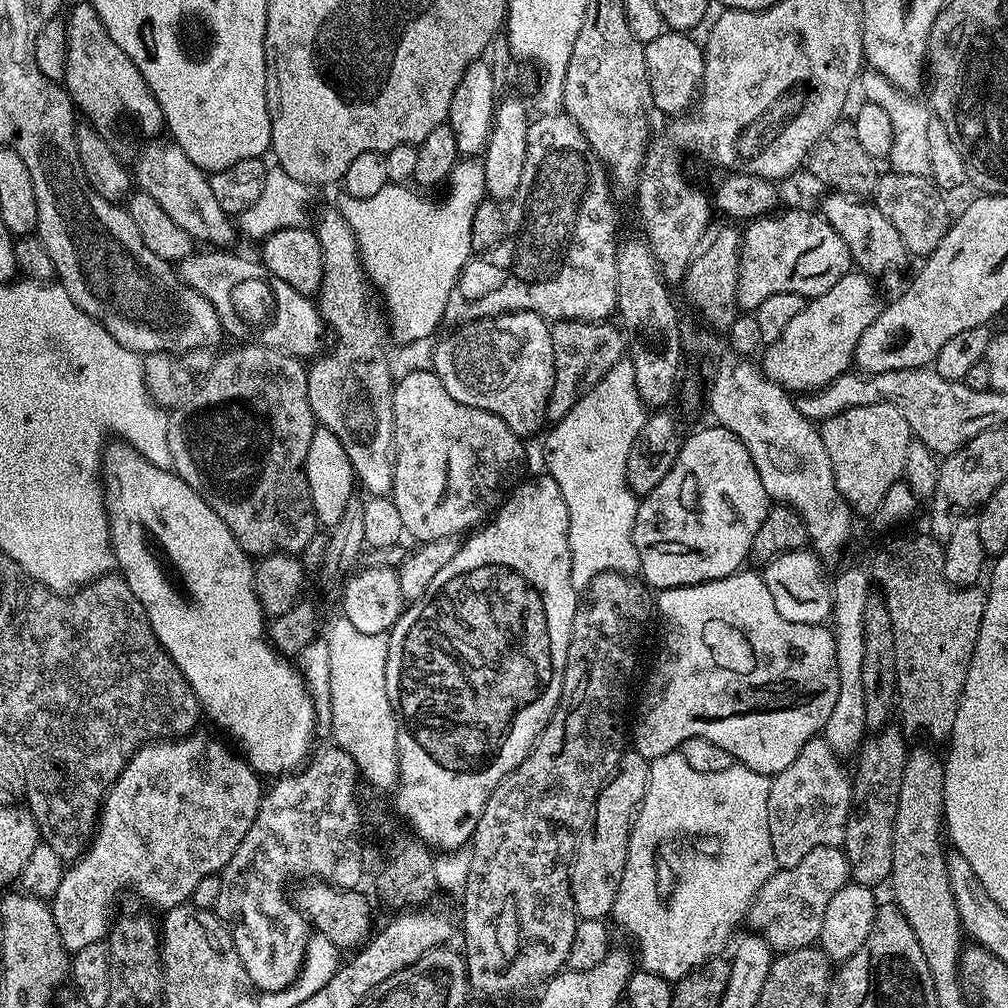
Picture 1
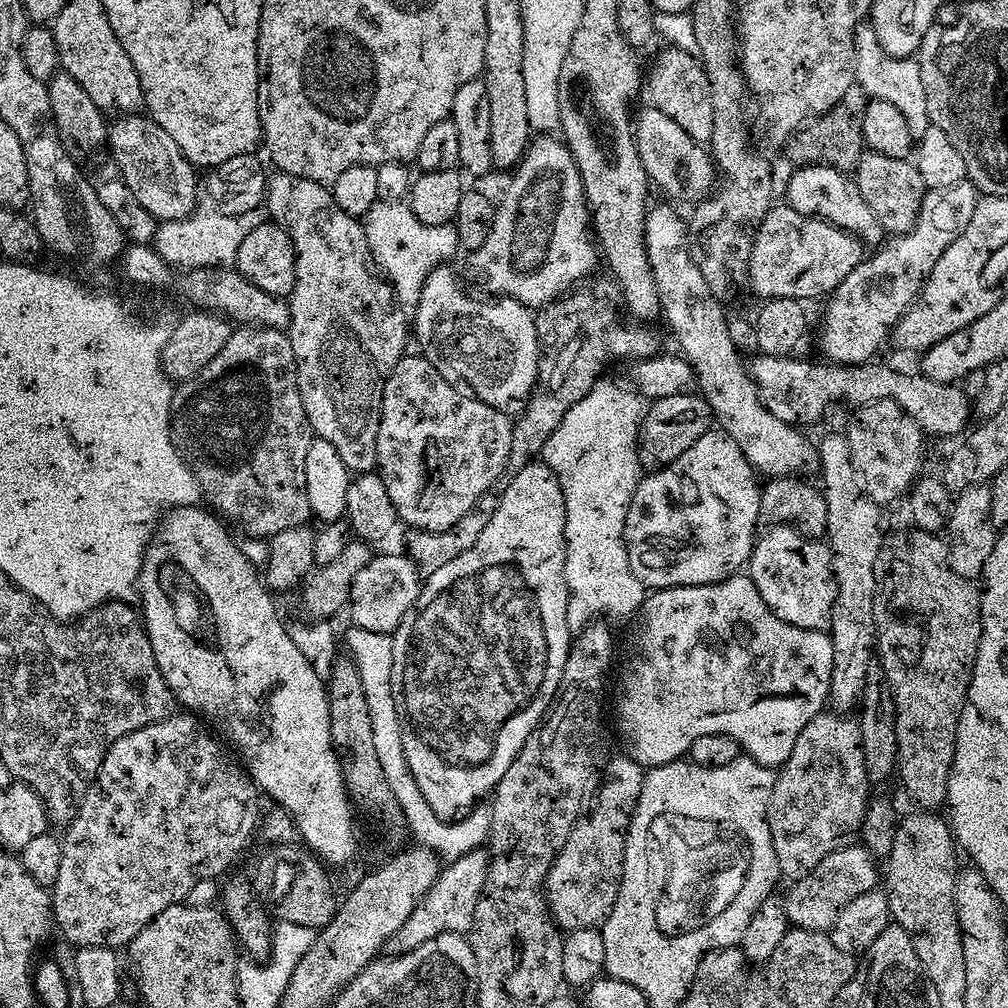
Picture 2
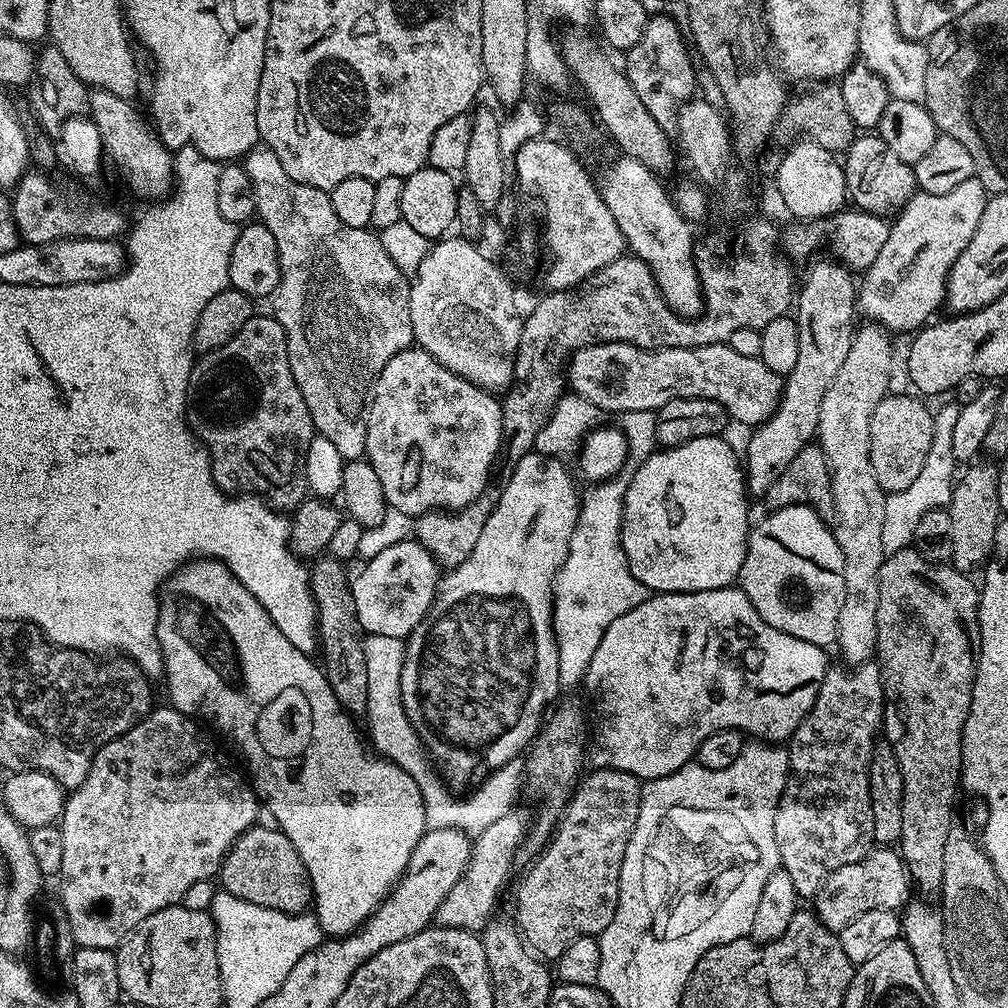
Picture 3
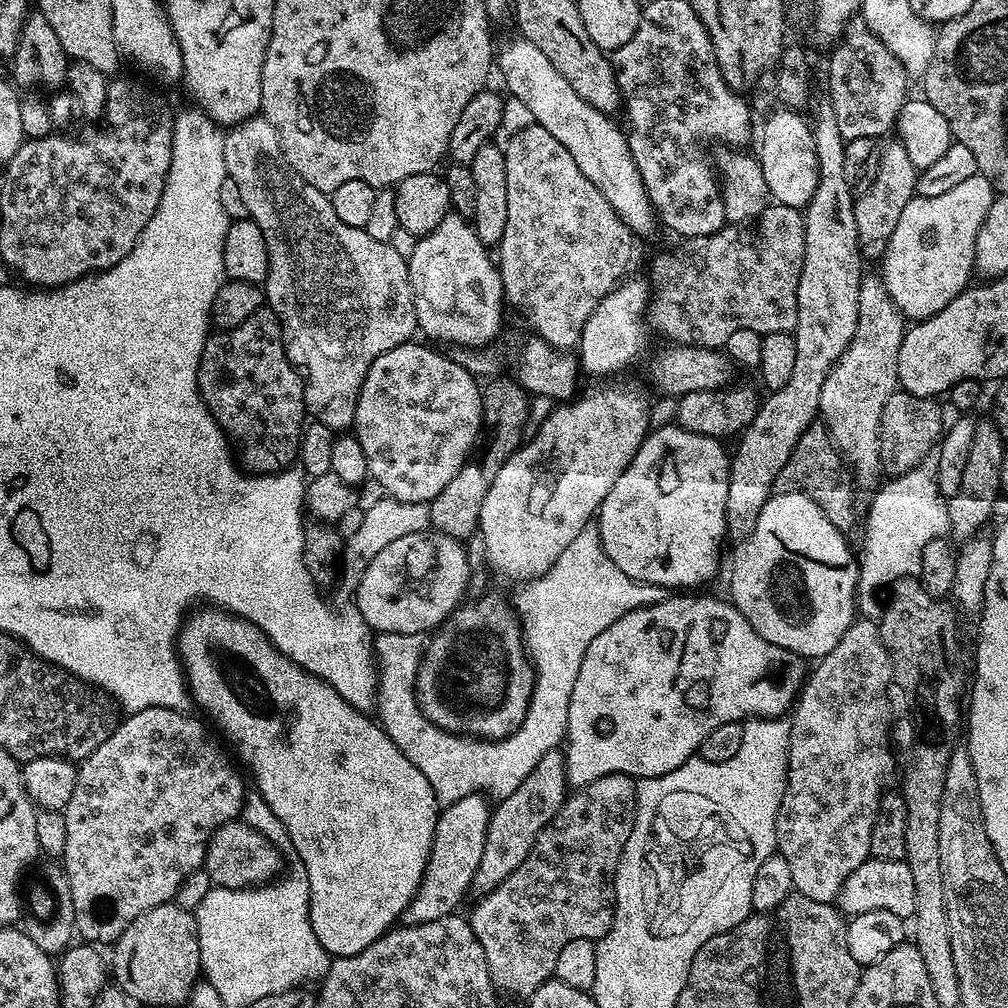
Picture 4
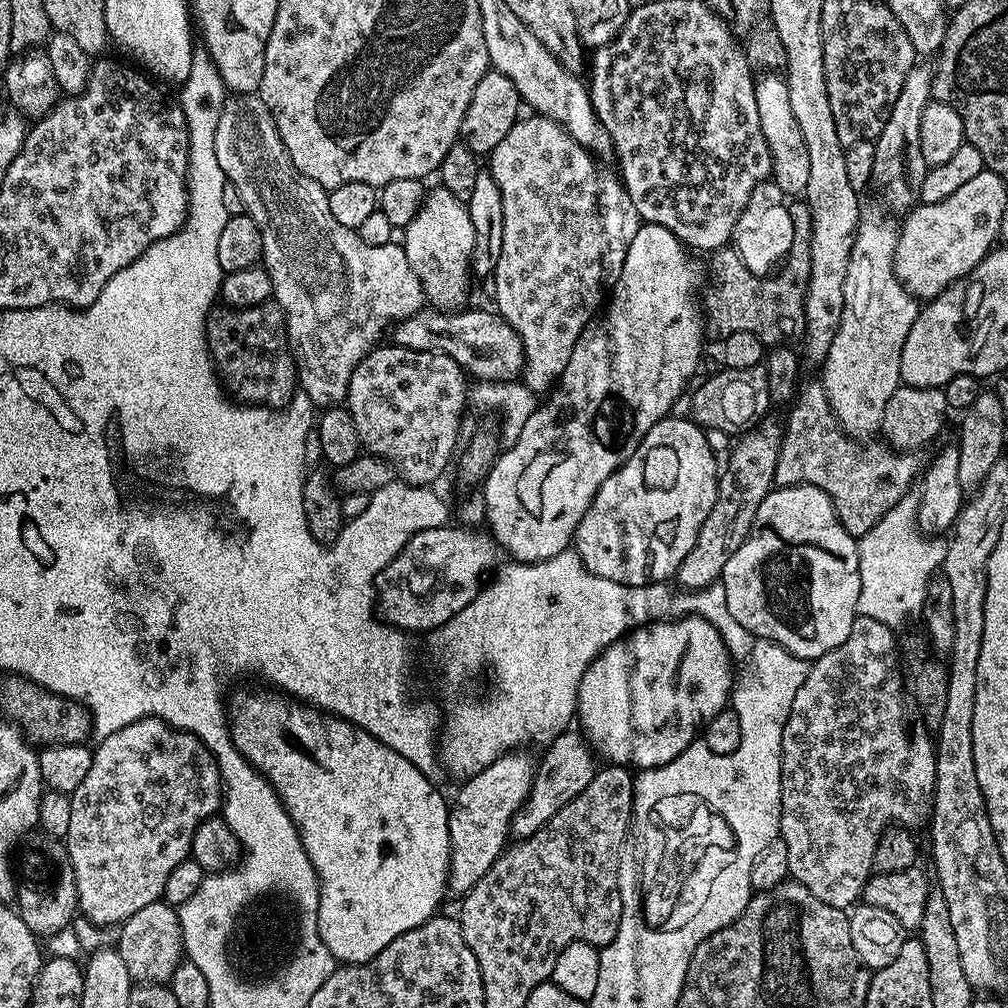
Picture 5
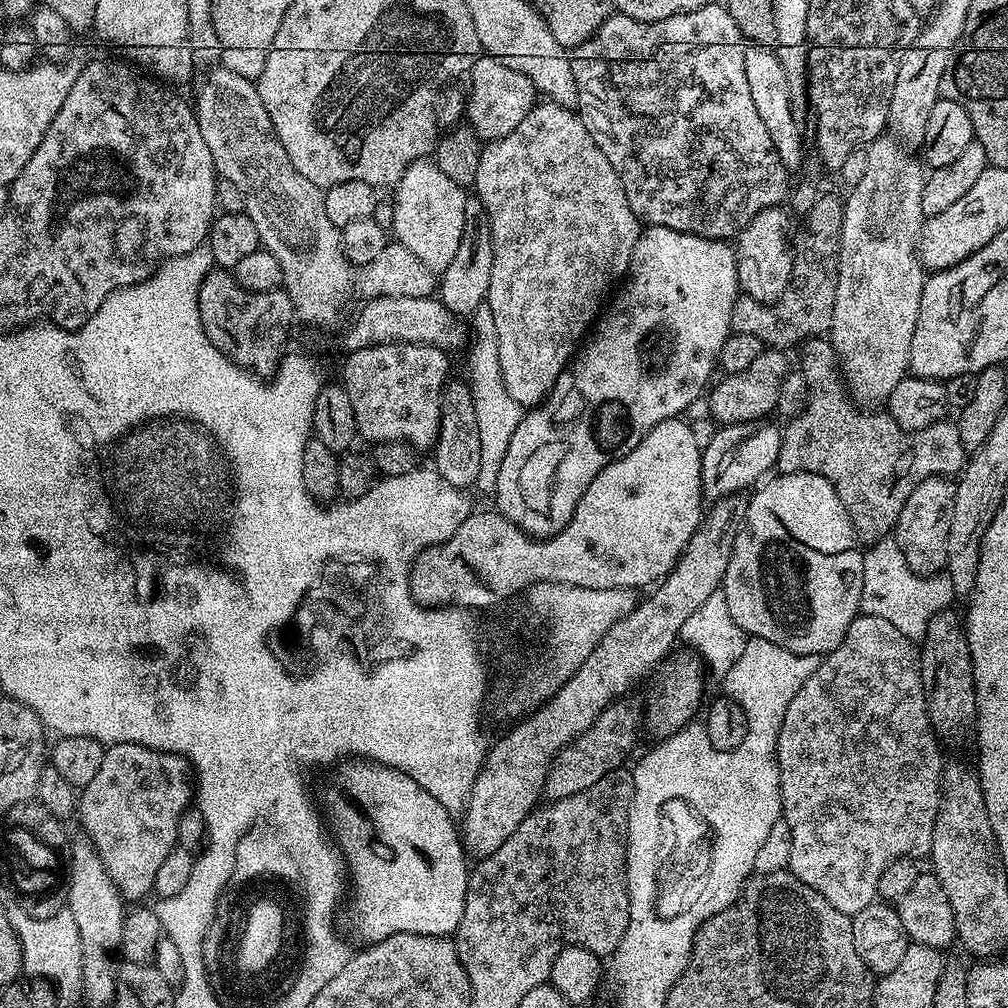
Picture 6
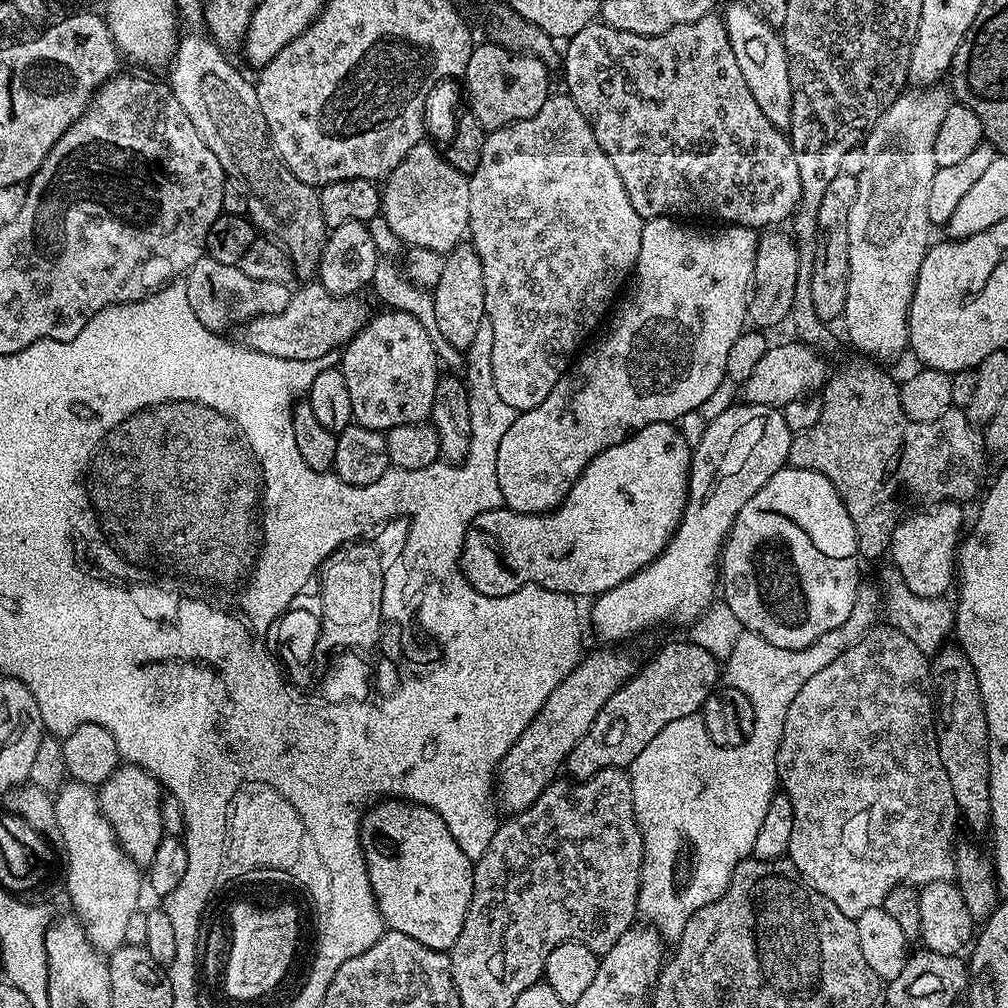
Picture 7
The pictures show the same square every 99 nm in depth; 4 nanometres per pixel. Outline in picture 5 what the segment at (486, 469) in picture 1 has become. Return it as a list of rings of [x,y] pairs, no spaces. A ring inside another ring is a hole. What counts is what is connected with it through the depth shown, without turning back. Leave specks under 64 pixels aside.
[[[376,346],[372,351],[366,354],[366,358],[362,358],[362,362],[358,362],[358,366],[354,370],[354,374],[350,374],[350,386],[348,387],[348,398],[346,407],[348,413],[352,415],[354,426],[358,430],[358,438],[365,453],[382,458],[386,462],[390,462],[396,467],[397,477],[405,484],[419,484],[421,486],[435,485],[435,480],[443,474],[448,468],[448,462],[453,461],[454,455],[457,453],[456,442],[460,437],[460,421],[466,415],[464,403],[467,405],[470,400],[469,393],[464,392],[464,380],[466,381],[466,373],[463,368],[458,366],[458,362],[454,362],[454,358],[450,358],[441,352],[423,352],[422,350],[410,350],[409,348],[397,348],[395,346]]]

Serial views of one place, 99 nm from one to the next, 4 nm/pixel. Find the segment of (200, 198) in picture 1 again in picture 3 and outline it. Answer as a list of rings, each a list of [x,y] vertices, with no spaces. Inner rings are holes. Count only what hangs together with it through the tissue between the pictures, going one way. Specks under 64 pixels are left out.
[[[93,91],[88,98],[87,115],[98,126],[105,157],[120,171],[120,176],[140,196],[149,196],[159,202],[171,193],[174,187],[174,156],[160,141],[160,137],[136,113],[132,100],[118,98],[118,94]]]

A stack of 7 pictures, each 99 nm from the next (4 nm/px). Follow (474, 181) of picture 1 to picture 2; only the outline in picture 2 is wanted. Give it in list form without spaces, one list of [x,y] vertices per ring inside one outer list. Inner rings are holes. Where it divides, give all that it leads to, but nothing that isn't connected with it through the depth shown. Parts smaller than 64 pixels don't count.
[[[378,202],[362,223],[376,266],[396,292],[396,299],[405,309],[415,309],[429,276],[443,265],[443,260],[458,252],[455,227],[451,223],[424,225],[404,202]]]

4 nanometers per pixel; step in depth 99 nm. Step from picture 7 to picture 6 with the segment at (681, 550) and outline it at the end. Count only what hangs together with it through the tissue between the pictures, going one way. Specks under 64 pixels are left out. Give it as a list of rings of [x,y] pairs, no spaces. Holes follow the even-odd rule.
[[[765,418],[717,427],[714,438],[710,438],[710,446],[702,450],[700,458],[705,501],[715,502],[743,493],[757,482],[763,481],[769,475],[768,471],[771,473],[775,469],[782,428],[779,423],[771,424],[770,421],[771,419]]]

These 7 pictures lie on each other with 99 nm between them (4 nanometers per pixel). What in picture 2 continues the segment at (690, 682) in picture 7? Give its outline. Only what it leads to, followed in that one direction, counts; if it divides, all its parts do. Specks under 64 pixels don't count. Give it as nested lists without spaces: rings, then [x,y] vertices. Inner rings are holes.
[[[478,847],[467,852],[465,856],[459,856],[457,860],[447,861],[441,867],[440,877],[434,882],[434,886],[430,886],[430,890],[426,890],[418,906],[414,906],[414,914],[410,914],[410,918],[406,918],[398,934],[394,934],[394,938],[388,940],[387,951],[392,954],[409,952],[422,946],[422,942],[438,938],[438,934],[471,932],[474,910],[484,892],[484,882],[488,877],[488,858],[487,851]]]

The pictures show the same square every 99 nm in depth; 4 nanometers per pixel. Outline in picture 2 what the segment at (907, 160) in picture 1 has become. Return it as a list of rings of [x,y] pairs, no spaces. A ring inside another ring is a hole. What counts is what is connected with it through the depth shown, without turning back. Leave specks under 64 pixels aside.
[[[862,22],[856,28],[854,54],[856,55],[856,84],[865,92],[865,97],[891,102],[893,106],[898,106],[902,118],[906,118],[906,126],[910,126],[910,134],[913,138],[926,134],[929,122],[919,59],[886,54],[886,50],[882,50],[882,44],[878,42],[878,34],[874,34],[871,23],[868,22]]]

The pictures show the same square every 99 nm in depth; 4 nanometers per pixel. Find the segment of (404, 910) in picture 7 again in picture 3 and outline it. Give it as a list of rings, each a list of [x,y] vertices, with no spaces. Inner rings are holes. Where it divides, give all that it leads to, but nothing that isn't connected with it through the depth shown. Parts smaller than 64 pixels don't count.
[[[207,558],[188,561],[164,581],[158,595],[160,598],[158,642],[164,659],[162,680],[163,683],[168,683],[168,696],[172,699],[169,700],[171,707],[179,710],[184,716],[199,718],[205,725],[213,724],[240,751],[240,756],[248,767],[247,775],[250,777],[250,783],[263,811],[265,808],[272,815],[271,823],[279,828],[282,834],[286,834],[290,842],[294,842],[294,850],[298,850],[298,858],[302,858],[302,866],[306,866],[312,883],[314,915],[320,924],[320,929],[328,938],[352,935],[376,913],[380,903],[400,881],[401,874],[410,862],[410,854],[414,854],[414,846],[418,846],[418,842],[424,837],[428,824],[422,802],[422,790],[418,790],[418,782],[414,782],[414,778],[410,778],[410,774],[406,774],[402,766],[390,762],[388,757],[373,751],[366,743],[362,732],[360,737],[360,732],[356,729],[357,721],[344,711],[338,698],[334,698],[334,690],[330,690],[330,682],[324,677],[323,667],[317,661],[315,664],[309,653],[298,650],[298,646],[294,646],[294,642],[290,642],[290,638],[286,638],[286,634],[282,634],[282,630],[274,626],[274,618],[266,614],[262,602],[258,602],[258,598],[254,598],[254,594],[250,594],[250,590],[246,590],[242,582],[238,582],[238,578],[223,562]]]

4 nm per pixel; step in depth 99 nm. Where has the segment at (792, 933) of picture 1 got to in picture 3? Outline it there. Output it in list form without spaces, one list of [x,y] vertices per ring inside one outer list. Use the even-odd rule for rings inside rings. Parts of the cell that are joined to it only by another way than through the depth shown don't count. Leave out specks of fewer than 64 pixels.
[[[880,846],[869,851],[864,859],[834,870],[834,874],[826,878],[824,887],[814,897],[814,911],[831,932],[839,934],[847,924],[854,922],[854,918],[858,918],[858,914],[866,914],[866,910],[903,909],[910,900],[908,888],[910,889],[910,877],[899,851]]]

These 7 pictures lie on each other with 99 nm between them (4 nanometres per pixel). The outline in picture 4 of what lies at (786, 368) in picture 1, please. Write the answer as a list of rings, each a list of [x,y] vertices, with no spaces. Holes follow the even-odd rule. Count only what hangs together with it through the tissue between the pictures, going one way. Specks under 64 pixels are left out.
[[[982,175],[966,178],[938,198],[913,196],[902,215],[882,257],[882,279],[894,306],[909,321],[925,320],[950,306],[958,293],[969,287],[976,266],[978,230],[994,199],[994,189]]]

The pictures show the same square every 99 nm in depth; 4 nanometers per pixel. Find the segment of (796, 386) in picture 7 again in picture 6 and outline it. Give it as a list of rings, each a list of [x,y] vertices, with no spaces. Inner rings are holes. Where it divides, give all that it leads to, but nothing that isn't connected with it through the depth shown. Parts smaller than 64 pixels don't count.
[[[765,347],[762,354],[758,354],[758,359],[751,366],[746,366],[738,374],[727,374],[724,380],[717,379],[710,395],[706,400],[706,408],[710,413],[711,419],[717,425],[741,424],[751,420],[765,419],[769,414],[775,413],[776,403],[778,402],[778,390],[782,390],[782,382],[790,371],[790,365],[783,351],[779,348]]]

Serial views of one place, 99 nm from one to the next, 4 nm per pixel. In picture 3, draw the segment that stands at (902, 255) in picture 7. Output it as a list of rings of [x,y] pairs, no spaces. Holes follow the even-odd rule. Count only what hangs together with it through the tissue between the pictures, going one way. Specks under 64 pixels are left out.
[[[864,322],[855,329],[850,346],[850,354],[846,354],[846,362],[842,362],[838,374],[834,374],[834,382],[830,382],[830,390],[826,390],[826,398],[822,398],[822,414],[818,414],[818,447],[823,450],[828,459],[828,465],[832,471],[832,489],[834,490],[834,510],[836,518],[834,521],[834,531],[836,541],[844,555],[844,573],[846,574],[846,598],[842,598],[842,614],[838,614],[838,634],[836,635],[835,647],[840,648],[840,656],[845,665],[855,666],[858,664],[869,663],[872,657],[876,656],[876,635],[878,634],[878,586],[880,585],[880,567],[884,565],[885,550],[882,546],[882,522],[886,522],[886,506],[884,505],[885,490],[874,478],[874,466],[870,466],[870,414],[874,414],[874,406],[882,402],[882,398],[889,395],[890,388],[888,383],[892,380],[892,340],[888,329],[880,324]]]

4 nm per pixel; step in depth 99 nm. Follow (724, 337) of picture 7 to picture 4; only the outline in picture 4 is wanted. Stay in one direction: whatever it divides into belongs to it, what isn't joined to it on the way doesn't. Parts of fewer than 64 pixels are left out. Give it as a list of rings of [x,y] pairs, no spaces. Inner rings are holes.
[[[625,279],[616,285],[602,302],[586,318],[580,331],[578,359],[581,369],[592,376],[604,376],[607,372],[620,372],[628,368],[644,352],[648,344],[650,329],[646,323],[648,301],[650,299],[650,284],[647,279]],[[604,384],[601,388],[590,389],[584,397],[582,396],[567,402],[557,403],[553,407],[556,409],[541,422],[540,433],[532,441],[529,439],[527,442],[521,443],[519,450],[504,463],[502,470],[498,470],[498,474],[486,494],[486,502],[482,502],[482,514],[480,515],[478,531],[486,540],[487,567],[489,569],[493,568],[498,575],[505,576],[508,580],[520,580],[516,582],[535,580],[536,577],[546,574],[546,570],[550,570],[550,566],[554,566],[554,562],[558,562],[562,550],[566,550],[566,546],[570,546],[570,542],[574,542],[574,538],[578,538],[578,534],[582,534],[582,530],[593,523],[594,517],[600,511],[601,502],[606,498],[606,494],[610,494],[610,486],[614,486],[614,482],[618,482],[618,478],[622,478],[626,466],[630,466],[634,454],[638,454],[645,436],[650,431],[648,423],[650,400],[647,400],[638,389],[631,388],[628,384]]]

